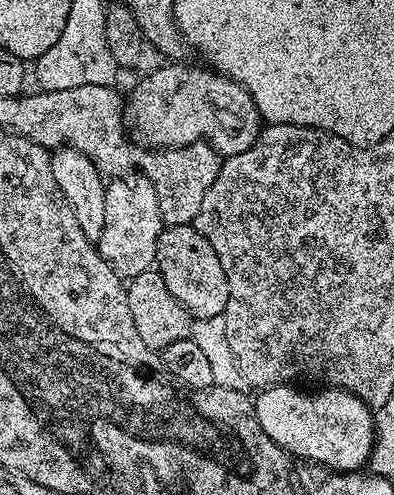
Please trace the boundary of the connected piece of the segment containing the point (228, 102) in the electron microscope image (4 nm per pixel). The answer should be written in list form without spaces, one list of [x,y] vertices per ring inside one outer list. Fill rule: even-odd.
[[[179,60],[163,64],[135,86],[131,98],[126,99],[125,114],[129,126],[139,133],[147,148],[188,146],[194,142],[208,142],[223,158],[245,152],[259,138],[261,119],[253,96],[239,83],[214,69],[182,66]]]

